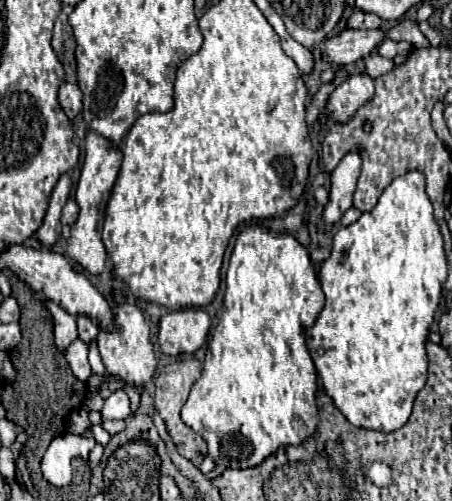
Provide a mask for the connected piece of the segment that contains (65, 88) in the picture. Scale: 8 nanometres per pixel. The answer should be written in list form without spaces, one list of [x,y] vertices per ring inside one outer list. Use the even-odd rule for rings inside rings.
[[[63,83],[59,87],[59,105],[63,107],[63,111],[67,113],[69,119],[79,115],[81,107],[83,107],[83,93],[81,93],[81,89],[77,85],[73,85],[73,83]]]

